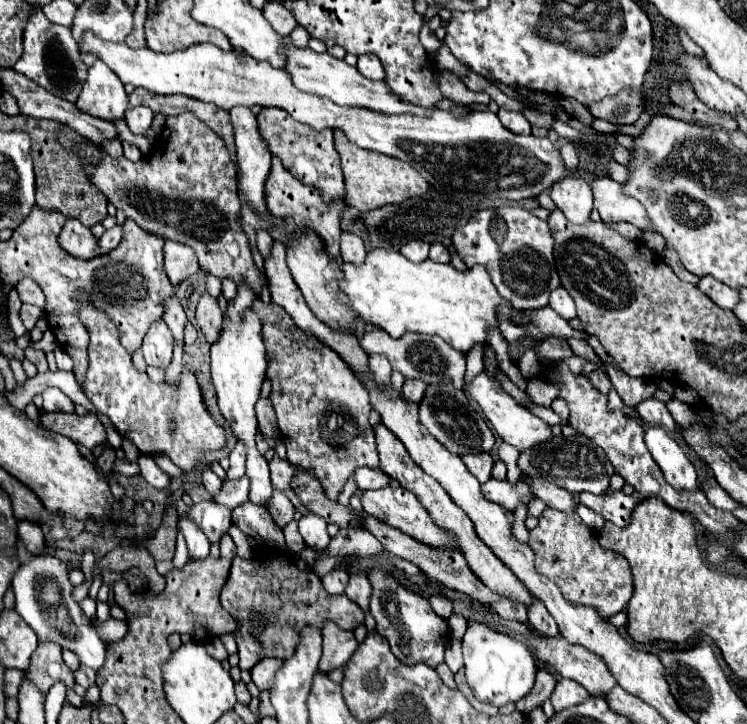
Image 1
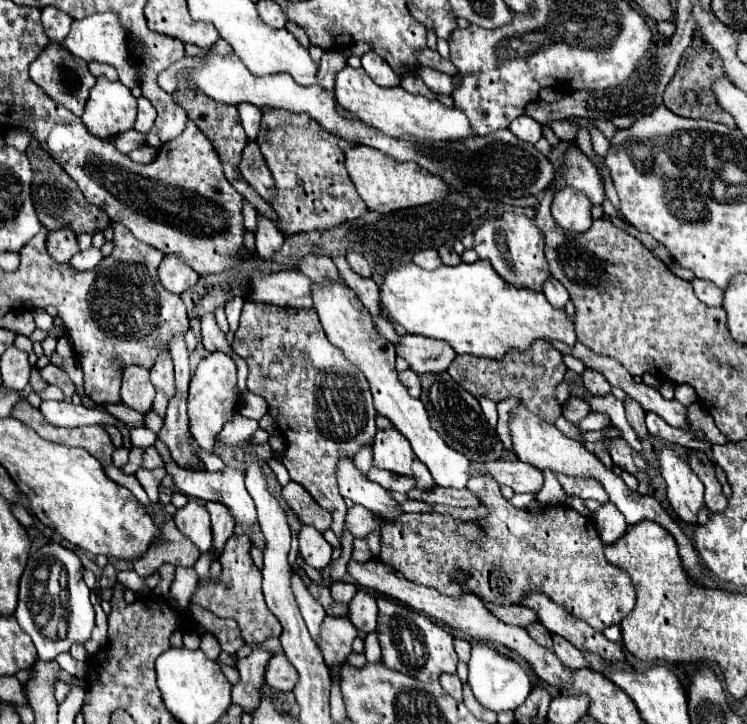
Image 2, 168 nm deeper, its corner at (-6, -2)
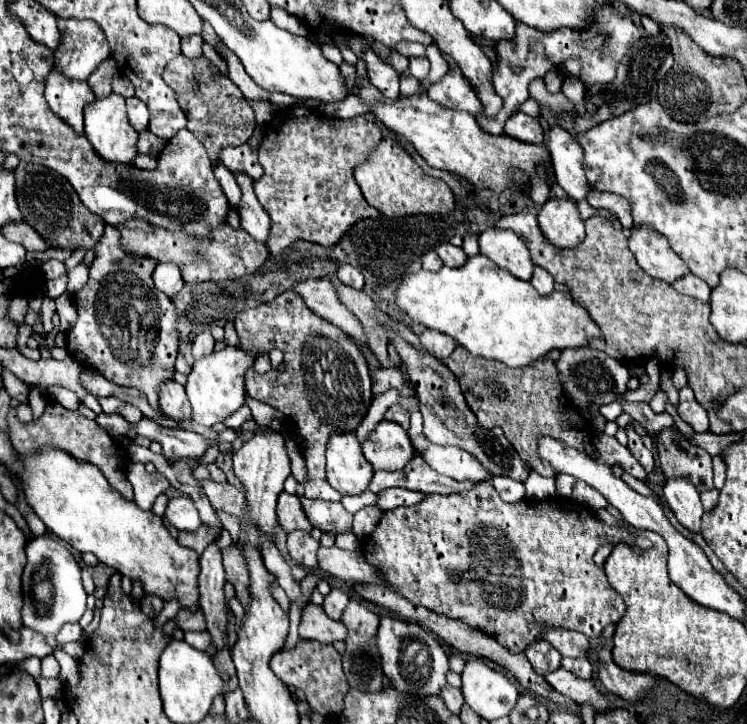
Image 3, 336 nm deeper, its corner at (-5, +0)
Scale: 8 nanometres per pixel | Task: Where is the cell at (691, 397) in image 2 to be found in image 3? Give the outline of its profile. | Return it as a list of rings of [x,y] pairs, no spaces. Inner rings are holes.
[[[689,386],[679,390],[679,406],[677,406],[677,414],[683,422],[691,424],[695,432],[707,432],[709,430],[709,418],[705,408],[695,400],[693,390]]]

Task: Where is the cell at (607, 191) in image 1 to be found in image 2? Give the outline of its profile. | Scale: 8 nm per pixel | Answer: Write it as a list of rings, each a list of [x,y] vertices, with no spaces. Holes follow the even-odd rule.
[[[576,146],[568,148],[564,162],[566,162],[564,176],[568,180],[568,186],[586,192],[594,206],[602,206],[606,194],[604,194],[604,182],[596,166]]]

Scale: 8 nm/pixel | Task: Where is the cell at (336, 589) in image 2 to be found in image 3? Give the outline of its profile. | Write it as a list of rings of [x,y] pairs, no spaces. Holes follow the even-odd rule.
[[[333,588],[333,590],[331,590],[331,594],[329,594],[329,596],[325,596],[323,610],[325,610],[325,614],[329,614],[329,618],[339,620],[339,618],[341,618],[341,614],[343,614],[343,610],[345,610],[345,606],[347,606],[347,602],[349,602],[349,596],[347,596],[345,592],[341,592],[341,590]]]

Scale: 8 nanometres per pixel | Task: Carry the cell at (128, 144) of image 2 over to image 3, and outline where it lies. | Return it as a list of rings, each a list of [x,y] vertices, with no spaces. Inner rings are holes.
[[[143,130],[143,132],[139,134],[139,154],[149,154],[149,156],[157,158],[163,148],[165,148],[165,140],[157,138],[157,136],[151,134],[149,130]]]

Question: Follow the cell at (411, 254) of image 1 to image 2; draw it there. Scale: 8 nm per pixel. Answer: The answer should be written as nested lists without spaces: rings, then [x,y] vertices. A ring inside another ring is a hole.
[[[432,248],[416,252],[416,254],[414,254],[414,258],[412,258],[412,262],[414,262],[414,264],[418,264],[420,268],[426,268],[426,270],[434,270],[434,268],[438,268],[438,266],[442,264],[442,262],[440,262],[438,252],[436,252],[436,250],[432,250]]]

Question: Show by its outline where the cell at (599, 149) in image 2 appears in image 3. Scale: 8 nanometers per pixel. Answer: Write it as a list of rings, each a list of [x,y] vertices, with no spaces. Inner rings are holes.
[[[565,78],[563,80],[563,88],[561,92],[575,104],[579,114],[585,114],[585,106],[583,106],[583,94],[585,94],[585,86],[581,84],[579,78]]]

